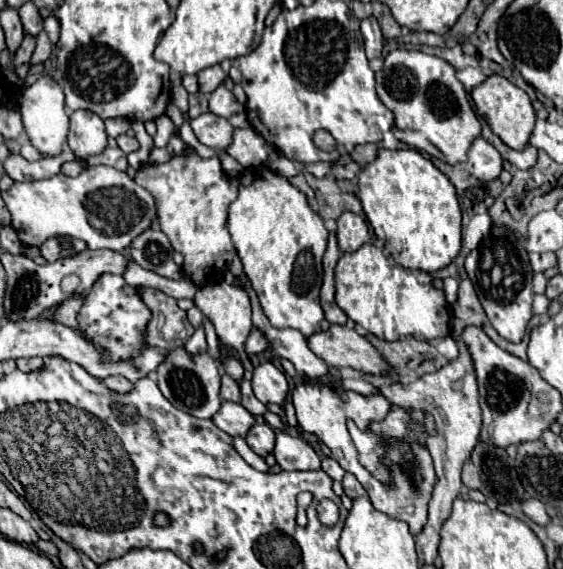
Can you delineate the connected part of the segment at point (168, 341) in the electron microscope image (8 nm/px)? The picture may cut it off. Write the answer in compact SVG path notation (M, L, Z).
M141 288L139 294L153 314L149 330L145 334L145 342L149 346L159 346L163 350L183 346L187 338L193 334L193 326L189 324L187 314L177 306L175 298L149 288Z

